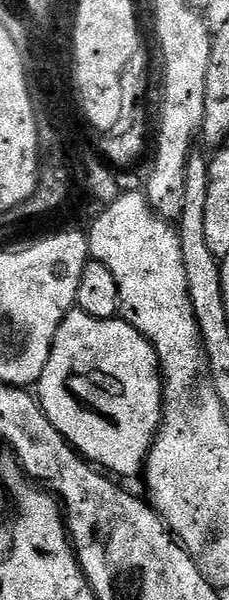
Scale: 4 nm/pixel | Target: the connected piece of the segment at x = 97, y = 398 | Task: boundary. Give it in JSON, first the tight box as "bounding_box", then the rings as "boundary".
{"bounding_box":[37,308,163,479],"boundary":[[[78,308],[72,310],[62,321],[61,327],[57,330],[57,335],[54,336],[49,361],[45,364],[45,371],[42,372],[37,383],[37,397],[40,406],[49,420],[52,421],[53,426],[65,436],[67,442],[74,446],[82,457],[110,473],[119,474],[120,476],[117,476],[120,479],[131,478],[138,471],[140,473],[144,469],[147,454],[155,443],[155,436],[159,433],[159,425],[163,423],[163,373],[159,370],[159,357],[153,348],[153,344],[145,335],[137,332],[137,328],[133,328],[128,322],[119,318],[99,321],[83,310]]]}

